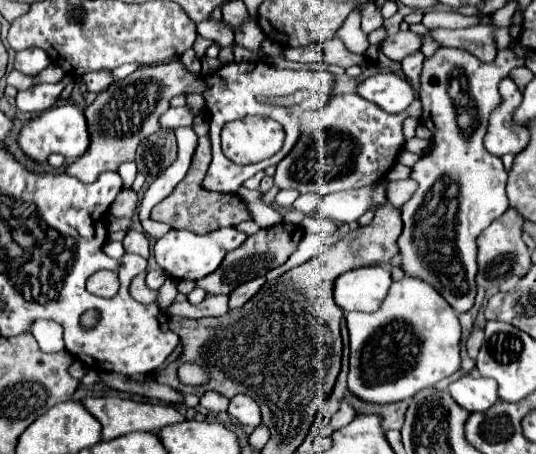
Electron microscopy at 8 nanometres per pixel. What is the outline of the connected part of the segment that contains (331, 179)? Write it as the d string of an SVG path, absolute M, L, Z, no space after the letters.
M355 93L351 95L333 95L329 105L321 111L305 111L301 117L301 127L303 133L293 147L293 151L277 165L275 171L275 185L279 189L297 189L299 193L317 193L317 195L327 195L335 191L345 191L345 189L359 189L373 185L383 179L383 175L395 165L399 151L403 149L403 121L407 117L421 117L421 101L415 99L409 109L403 113L387 113L379 109L379 105L357 97Z

